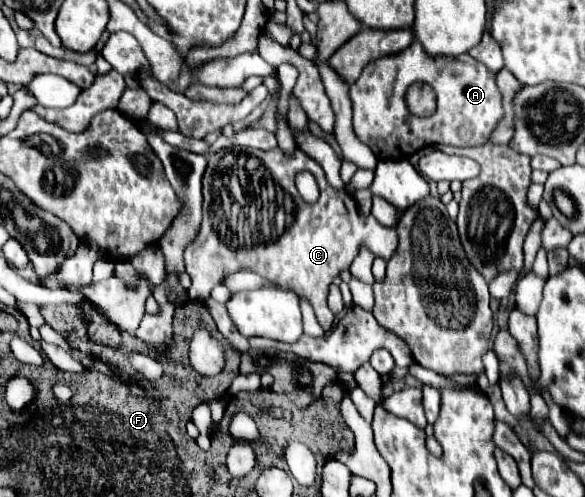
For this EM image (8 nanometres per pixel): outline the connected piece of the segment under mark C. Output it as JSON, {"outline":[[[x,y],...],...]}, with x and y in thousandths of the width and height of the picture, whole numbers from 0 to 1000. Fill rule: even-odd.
{"outline":[[[395,294],[378,298],[361,310],[354,322],[354,342],[347,354],[347,447],[340,475],[316,503],[316,535],[330,571],[320,584],[326,604],[354,604],[364,575],[378,571],[385,551],[405,547],[412,539],[426,539],[443,555],[456,559],[467,571],[491,575],[518,596],[538,624],[545,652],[562,664],[569,656],[569,628],[559,616],[559,592],[569,559],[600,535],[603,519],[614,511],[617,495],[627,495],[641,515],[658,523],[679,499],[679,467],[675,459],[658,459],[638,435],[624,435],[614,427],[610,406],[586,382],[569,382],[552,350],[545,326],[525,314],[515,298],[504,298],[501,314],[491,314],[477,298],[443,302],[422,294]],[[515,342],[528,342],[538,362],[545,362],[549,394],[538,410],[521,410],[504,378],[504,350]]]}

